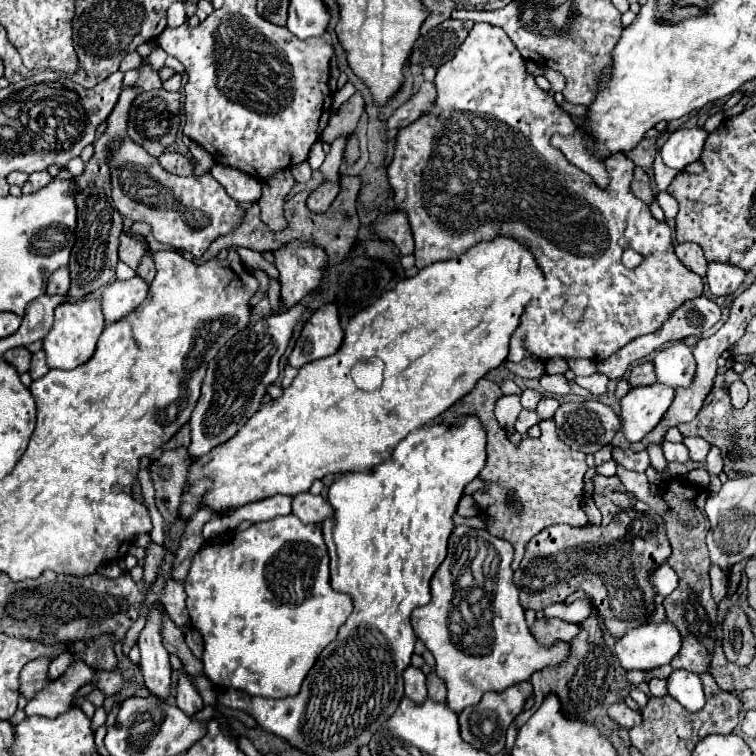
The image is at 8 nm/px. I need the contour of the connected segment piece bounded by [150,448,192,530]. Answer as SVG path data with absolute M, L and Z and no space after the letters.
M176 448L176 450L164 450L150 468L154 488L156 488L156 506L162 512L162 516L164 516L164 510L168 510L164 516L166 520L164 530L178 516L178 504L180 504L182 490L186 486L186 474L190 464L192 464L192 458L188 450Z

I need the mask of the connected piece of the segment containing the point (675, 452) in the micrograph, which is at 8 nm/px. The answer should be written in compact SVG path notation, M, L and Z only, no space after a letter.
M662 442L662 450L664 450L664 456L668 462L688 462L690 456L688 456L688 448L684 444L672 444L672 442Z

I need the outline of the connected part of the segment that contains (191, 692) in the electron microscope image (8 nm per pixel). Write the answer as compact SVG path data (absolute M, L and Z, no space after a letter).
M180 672L180 680L176 686L176 706L186 712L188 716L196 714L200 708L204 708L202 696L196 688L196 684L192 682L192 678L186 672Z

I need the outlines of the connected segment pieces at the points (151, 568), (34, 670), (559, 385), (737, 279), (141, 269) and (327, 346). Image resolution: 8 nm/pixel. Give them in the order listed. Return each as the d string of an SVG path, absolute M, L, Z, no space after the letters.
M150 540L146 550L148 550L148 554L144 558L144 580L146 580L146 584L150 584L150 582L154 582L156 574L158 574L158 566L162 562L164 548L160 544L156 544L154 540Z
M36 658L22 668L20 692L26 700L32 700L40 690L44 690L52 680L48 678L48 658Z
M544 374L540 378L540 386L546 394L554 394L554 396L566 396L570 394L570 382L566 380L564 374L556 374L556 376L550 376L550 374Z
M710 262L708 264L708 274L706 274L706 280L708 280L708 286L710 286L710 292L720 298L720 296L730 296L734 294L742 282L744 282L744 276L746 272L742 272L740 268L736 266L730 266L730 264L716 264L716 262Z
M148 252L148 254L142 258L142 262L140 262L140 266L136 268L136 272L140 274L140 278L142 278L142 274L146 274L146 276L148 276L148 282L152 282L152 278L154 278L154 274L156 274L152 252Z
M332 304L322 306L306 322L302 336L298 338L288 358L290 366L302 368L312 360L332 356L342 346L342 340L344 340L344 330L340 326L338 310Z

